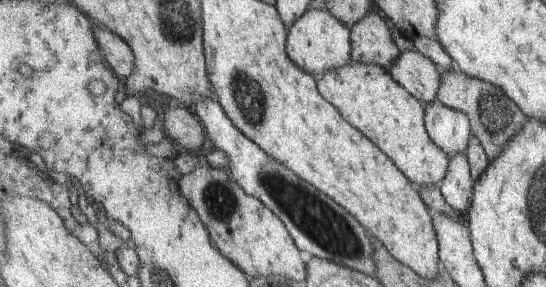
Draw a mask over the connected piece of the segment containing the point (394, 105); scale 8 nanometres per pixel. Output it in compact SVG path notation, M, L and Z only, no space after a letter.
M351 61L343 67L327 70L319 81L319 91L323 93L323 97L327 97L327 101L331 101L333 105L339 105L339 109L343 109L343 115L389 155L416 186L440 185L445 179L450 168L451 157L431 139L425 123L425 105L412 96L405 87L399 85L389 69L379 64Z

